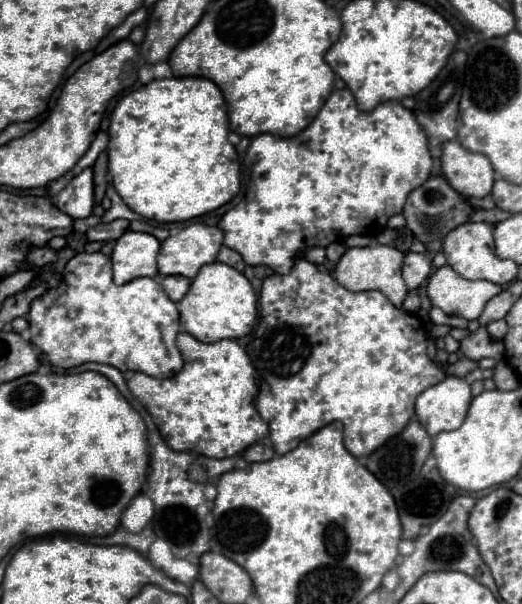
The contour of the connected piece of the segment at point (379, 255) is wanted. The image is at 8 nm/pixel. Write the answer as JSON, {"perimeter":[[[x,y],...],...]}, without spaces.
{"perimeter":[[[387,245],[355,247],[355,249],[347,249],[345,255],[339,259],[337,267],[333,270],[333,277],[349,291],[377,289],[377,291],[385,293],[387,299],[395,307],[401,307],[401,303],[407,295],[407,285],[401,277],[401,265],[403,265],[403,253],[397,251],[395,247],[387,247]]]}

